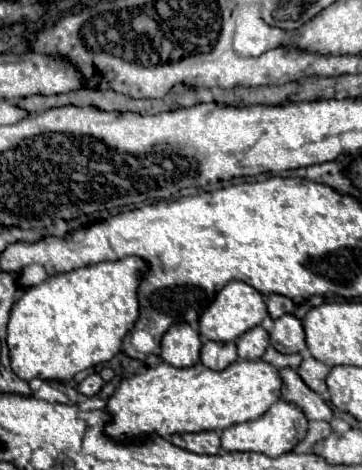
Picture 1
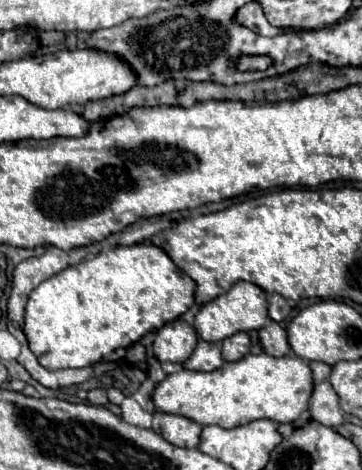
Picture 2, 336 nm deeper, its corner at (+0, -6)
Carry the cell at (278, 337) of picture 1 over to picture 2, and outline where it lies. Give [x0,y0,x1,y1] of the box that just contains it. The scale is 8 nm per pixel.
[258,321,290,357]

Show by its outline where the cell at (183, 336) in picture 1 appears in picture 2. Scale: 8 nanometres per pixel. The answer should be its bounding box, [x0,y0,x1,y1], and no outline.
[152,319,198,363]

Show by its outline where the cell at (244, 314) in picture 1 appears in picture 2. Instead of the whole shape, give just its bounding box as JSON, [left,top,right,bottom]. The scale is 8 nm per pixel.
[194,281,268,343]

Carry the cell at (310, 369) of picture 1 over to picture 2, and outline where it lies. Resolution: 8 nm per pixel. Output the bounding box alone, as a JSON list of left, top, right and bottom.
[310,383,344,429]

